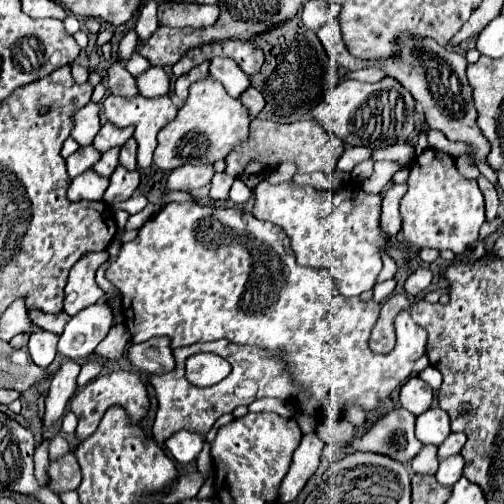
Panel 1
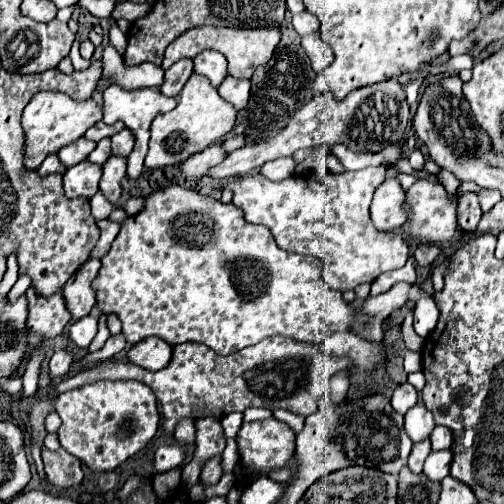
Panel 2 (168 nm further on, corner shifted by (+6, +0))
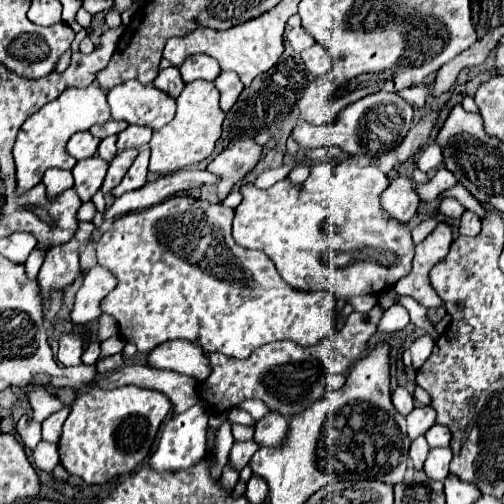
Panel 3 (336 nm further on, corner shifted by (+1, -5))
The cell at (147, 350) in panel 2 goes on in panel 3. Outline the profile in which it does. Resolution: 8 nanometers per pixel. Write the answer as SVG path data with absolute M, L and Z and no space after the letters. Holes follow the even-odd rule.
M177 339L157 345L149 353L147 361L155 369L177 371L181 375L191 375L197 381L201 381L201 377L209 377L209 361L205 361L205 349L193 341Z

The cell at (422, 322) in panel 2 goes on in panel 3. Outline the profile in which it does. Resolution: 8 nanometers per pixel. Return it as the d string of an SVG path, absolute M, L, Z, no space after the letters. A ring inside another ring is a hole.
M393 304L387 309L381 318L378 330L380 332L395 332L403 329L410 323L410 316L405 307Z

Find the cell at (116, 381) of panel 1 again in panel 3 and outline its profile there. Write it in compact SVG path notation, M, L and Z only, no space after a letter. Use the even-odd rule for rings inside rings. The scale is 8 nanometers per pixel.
M135 385L117 389L93 387L79 395L63 425L59 439L61 465L87 483L107 483L109 479L133 471L151 449L161 421L171 409L169 397Z

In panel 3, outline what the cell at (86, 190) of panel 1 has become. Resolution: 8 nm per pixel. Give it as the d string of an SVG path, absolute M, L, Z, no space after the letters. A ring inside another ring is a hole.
M93 155L89 159L81 159L73 169L75 177L75 191L81 201L91 201L95 191L99 191L103 177L107 173L107 161L103 161L99 155Z

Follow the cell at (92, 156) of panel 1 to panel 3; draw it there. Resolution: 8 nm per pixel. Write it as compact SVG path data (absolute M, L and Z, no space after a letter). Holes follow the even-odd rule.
M81 131L81 133L73 135L67 143L69 155L73 155L77 161L93 157L97 153L97 147L99 147L99 139L93 137L89 131Z

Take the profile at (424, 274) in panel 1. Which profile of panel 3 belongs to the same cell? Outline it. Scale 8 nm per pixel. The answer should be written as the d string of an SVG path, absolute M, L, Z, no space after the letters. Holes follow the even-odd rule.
M375 305L369 313L351 313L345 325L325 341L313 347L303 347L293 341L275 341L255 349L249 359L225 357L223 353L209 353L211 375L197 385L199 395L207 401L211 413L223 413L245 399L261 399L271 411L291 417L307 409L313 401L325 395L329 373L347 373L349 367L367 351L369 337L377 331L383 311Z

